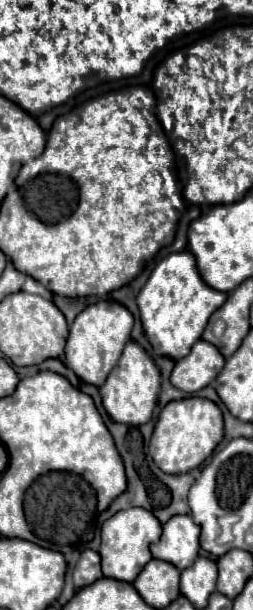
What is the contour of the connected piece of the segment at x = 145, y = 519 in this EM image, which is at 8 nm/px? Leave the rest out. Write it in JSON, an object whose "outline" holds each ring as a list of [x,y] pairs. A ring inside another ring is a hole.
{"outline":[[[129,507],[129,509],[117,511],[113,517],[109,517],[101,527],[99,555],[101,555],[103,575],[131,583],[135,579],[135,575],[139,575],[139,571],[151,561],[149,545],[159,541],[161,531],[163,531],[163,525],[159,523],[159,519],[143,507]]]}

